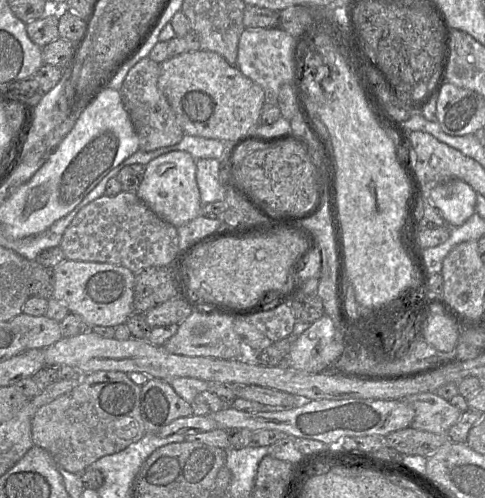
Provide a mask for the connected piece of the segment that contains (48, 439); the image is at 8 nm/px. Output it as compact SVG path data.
M95 371L91 373L84 373L81 382L74 389L56 398L54 401L42 406L34 415L32 419L32 440L35 446L39 446L49 452L54 459L58 468L62 468L66 471L80 474L92 463L97 461L103 456L114 454L119 452L130 444L139 441L147 433L144 422L140 412L140 393L141 386L135 384L128 376L127 373L121 371Z

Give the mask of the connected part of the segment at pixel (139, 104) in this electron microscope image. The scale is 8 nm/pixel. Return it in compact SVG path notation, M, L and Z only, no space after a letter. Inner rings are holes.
M149 57L139 60L127 73L120 95L139 138L139 150L151 152L175 145L184 136L164 94L158 87L160 64Z

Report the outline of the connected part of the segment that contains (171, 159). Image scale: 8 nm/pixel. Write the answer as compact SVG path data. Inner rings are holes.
M185 151L163 154L147 165L136 191L137 197L159 218L179 228L201 215L202 204L196 181L196 160Z

